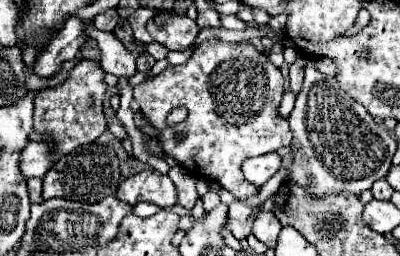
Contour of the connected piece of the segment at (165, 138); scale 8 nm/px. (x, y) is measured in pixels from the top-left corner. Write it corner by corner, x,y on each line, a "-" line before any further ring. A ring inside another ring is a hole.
215,38
201,42
185,64
167,66
161,74
141,82
135,88
135,100
143,116
159,130
159,140
163,150
169,156
173,156
183,168
187,168
191,174
203,176
221,184
225,190
229,190
235,196
235,200
245,200
257,194
255,186
251,186
243,178
243,172
239,170
239,162
251,156
277,152
291,144
289,122
279,116
281,96
283,96
281,70
273,66
263,52
257,52
253,44
249,42
229,44
-
177,106
185,106
189,110
189,116
181,124
169,128
167,114

